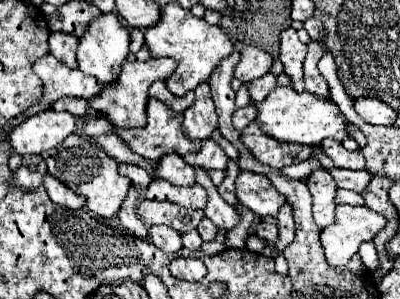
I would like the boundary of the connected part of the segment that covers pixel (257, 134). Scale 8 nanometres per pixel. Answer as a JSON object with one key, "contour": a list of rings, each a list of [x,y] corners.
{"contour":[[[248,125],[240,141],[244,147],[258,159],[262,165],[268,165],[272,169],[282,169],[292,163],[300,163],[310,159],[312,149],[308,145],[282,145],[280,141],[274,141],[272,137],[266,137],[258,125]]]}

